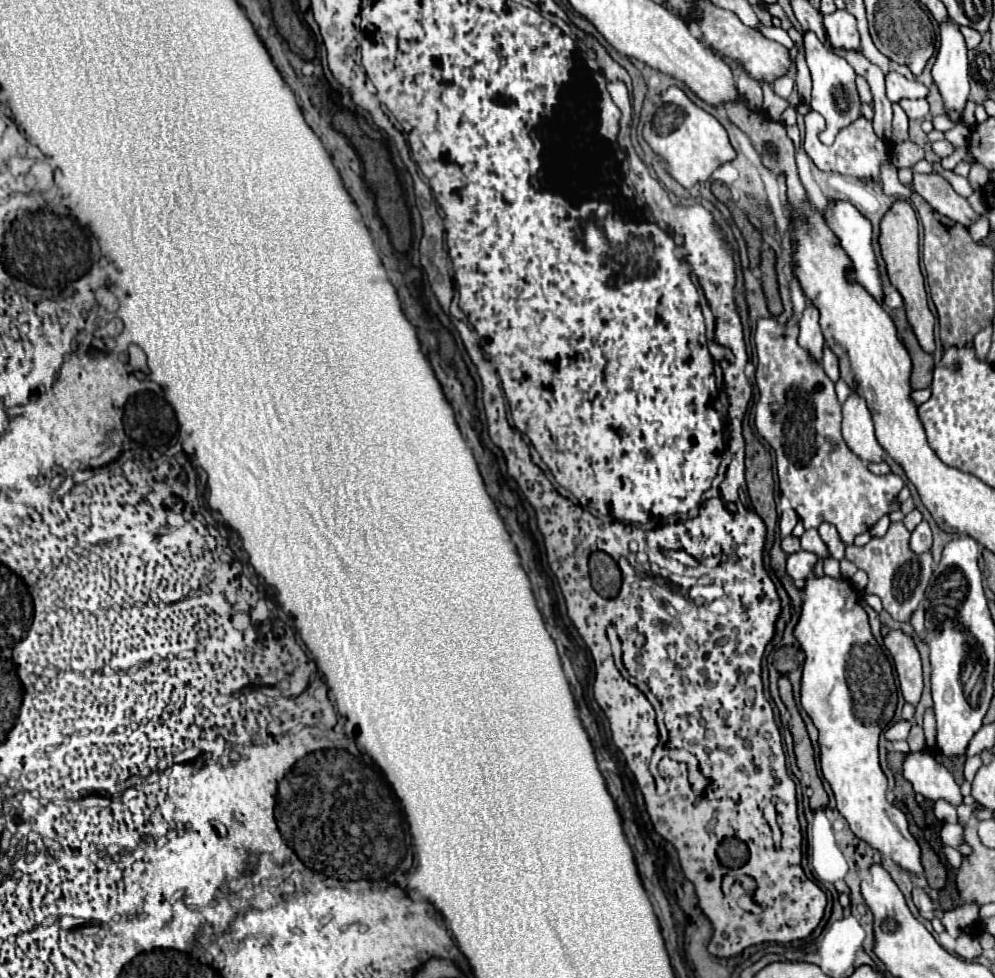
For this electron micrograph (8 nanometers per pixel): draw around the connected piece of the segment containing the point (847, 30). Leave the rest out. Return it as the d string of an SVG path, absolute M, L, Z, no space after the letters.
M836 9L834 13L826 15L824 27L826 27L830 43L834 47L844 47L844 49L860 47L860 35L856 29L856 21L846 9Z

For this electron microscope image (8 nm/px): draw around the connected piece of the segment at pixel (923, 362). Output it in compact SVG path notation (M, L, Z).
M894 309L892 311L892 319L894 325L898 329L898 335L902 339L902 343L906 345L910 357L912 357L912 375L910 375L910 385L912 389L922 389L928 387L932 381L932 367L934 367L934 359L930 353L926 353L920 345L916 335L910 331L908 321L906 321L906 313L904 309Z

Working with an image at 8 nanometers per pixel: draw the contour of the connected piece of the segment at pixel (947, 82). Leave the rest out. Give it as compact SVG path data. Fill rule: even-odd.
M948 21L940 29L940 49L932 65L932 79L942 95L946 117L960 125L968 101L968 57L960 29Z

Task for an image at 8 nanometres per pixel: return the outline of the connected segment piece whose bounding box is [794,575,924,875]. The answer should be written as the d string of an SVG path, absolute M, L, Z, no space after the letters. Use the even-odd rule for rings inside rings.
M808 577L804 585L804 599L802 599L802 613L798 617L798 623L794 627L794 637L798 639L806 659L802 667L802 679L800 679L800 703L802 709L810 715L818 729L818 745L820 745L820 765L824 779L830 783L838 811L848 821L852 833L866 843L870 843L874 849L890 857L896 865L902 869L914 871L922 875L920 865L920 847L916 839L908 831L906 815L890 805L886 801L886 775L880 769L878 763L878 735L882 731L880 723L890 723L896 711L898 691L892 677L892 667L882 651L882 647L872 637L868 615L864 611L862 599L858 597L858 591L852 587L852 583L846 579L834 579L834 577Z

